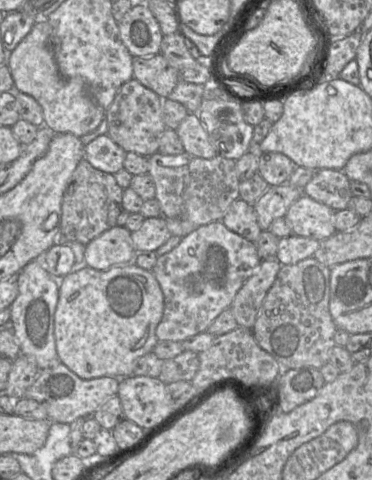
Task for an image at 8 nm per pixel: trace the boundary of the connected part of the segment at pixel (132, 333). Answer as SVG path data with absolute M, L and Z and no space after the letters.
M134 261L108 270L96 270L77 264L59 280L59 298L54 314L54 337L57 357L82 379L111 376L117 379L132 376L137 360L151 352L157 344L156 328L164 310L164 296L152 271L137 266Z

